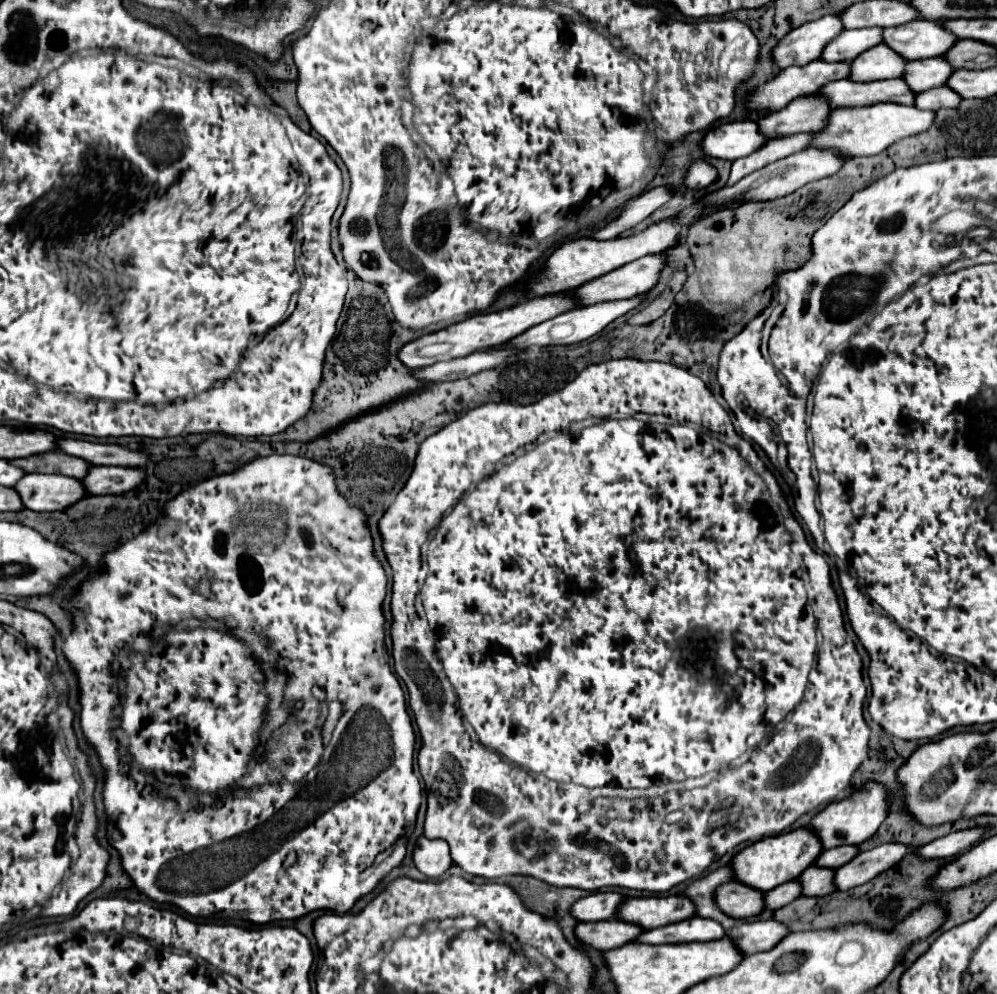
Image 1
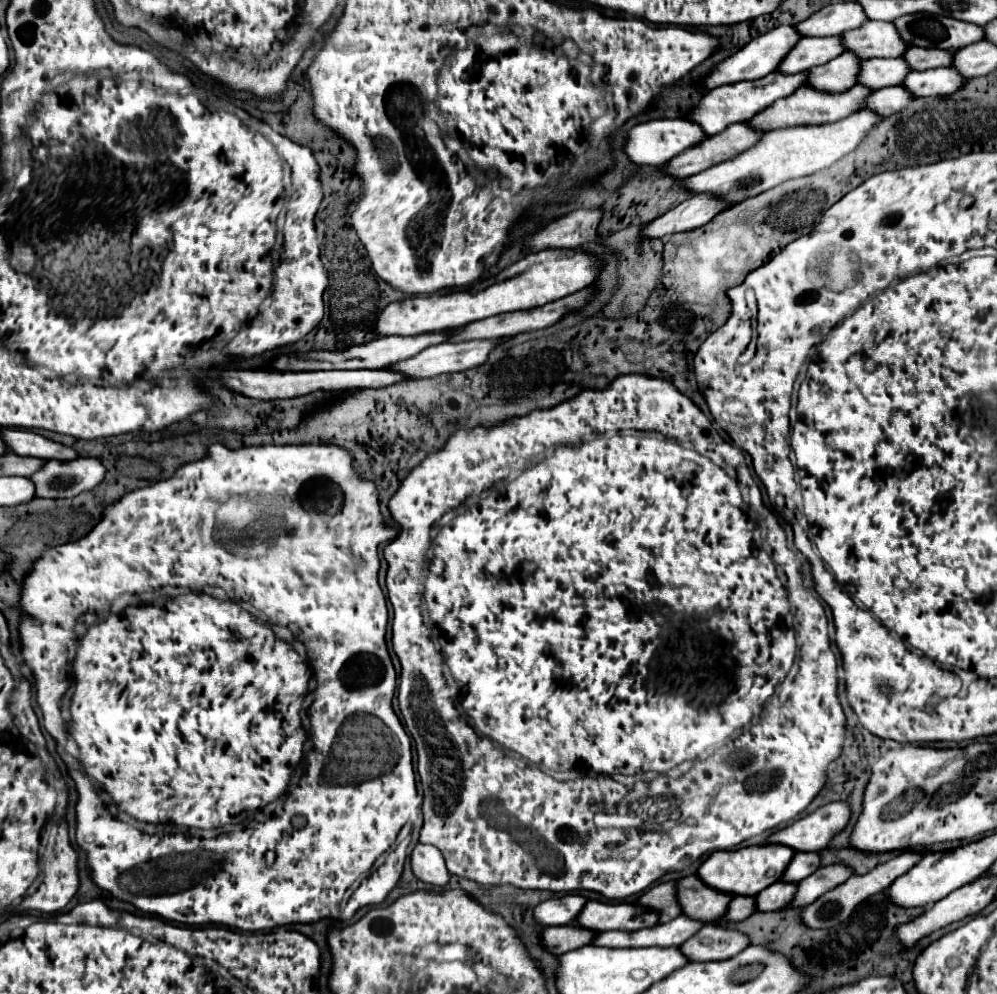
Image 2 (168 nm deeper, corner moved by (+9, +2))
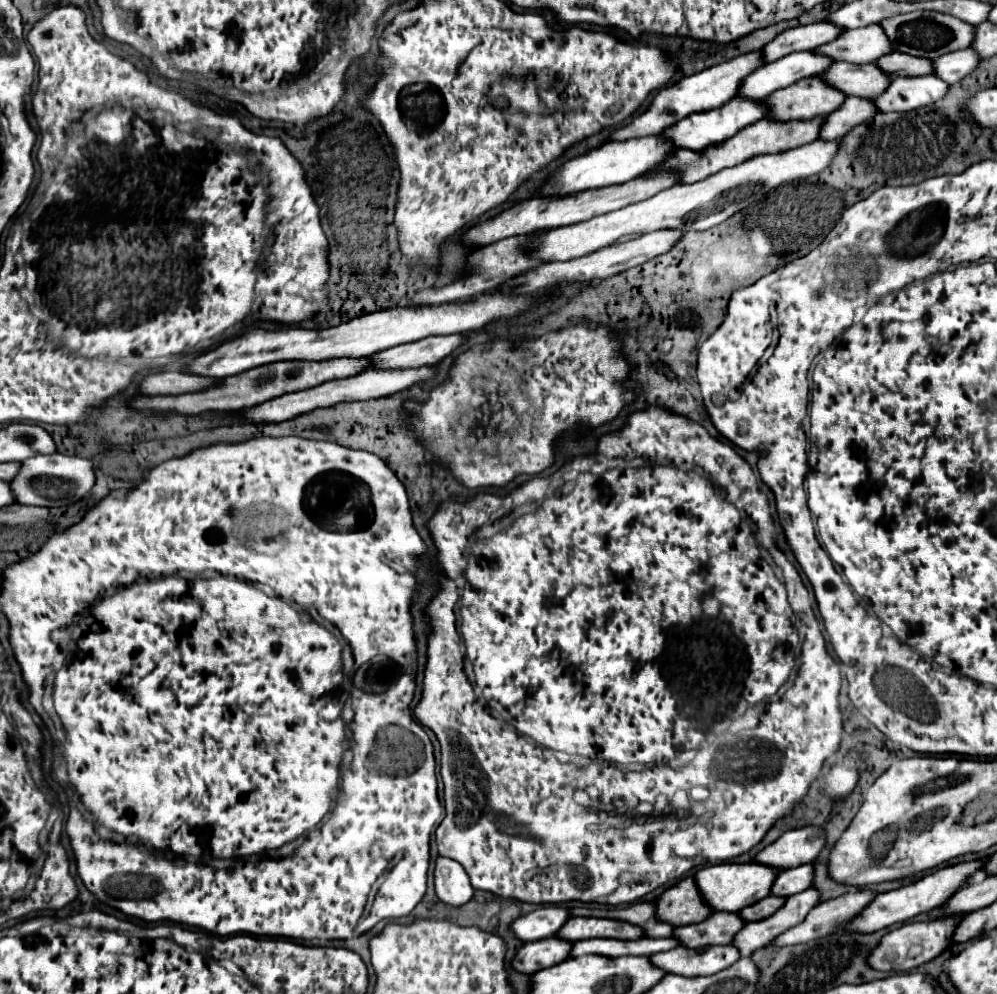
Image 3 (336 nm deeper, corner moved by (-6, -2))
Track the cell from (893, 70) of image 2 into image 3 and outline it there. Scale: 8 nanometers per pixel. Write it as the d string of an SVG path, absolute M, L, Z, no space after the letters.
M844 61L832 63L830 69L820 73L820 79L848 97L866 97L866 99L876 97L890 83L890 77L880 69L876 69L876 65L854 65Z

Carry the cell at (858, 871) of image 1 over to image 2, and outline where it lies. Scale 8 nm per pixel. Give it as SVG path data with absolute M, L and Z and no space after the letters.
M843 863L819 867L813 875L809 875L807 879L803 879L799 883L797 895L789 907L805 907L805 905L817 901L817 897L821 897L829 889L835 889L837 885L843 885L851 875L855 875L853 867L843 865Z

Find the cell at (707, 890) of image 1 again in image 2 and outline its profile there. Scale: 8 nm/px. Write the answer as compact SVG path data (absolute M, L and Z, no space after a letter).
M675 881L651 887L647 893L639 897L637 903L647 909L659 911L661 913L659 923L671 921L673 917L681 915L681 905L677 905L677 883Z

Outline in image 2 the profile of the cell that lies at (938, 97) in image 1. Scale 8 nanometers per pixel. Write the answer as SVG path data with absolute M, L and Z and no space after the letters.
M903 85L899 87L885 87L877 89L869 99L867 99L867 109L879 113L879 115L889 115L905 109L913 99L913 93L909 93Z

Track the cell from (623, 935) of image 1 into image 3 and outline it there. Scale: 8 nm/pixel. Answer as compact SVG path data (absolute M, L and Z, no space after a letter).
M546 937L532 943L524 943L512 959L512 969L518 973L532 975L540 969L546 969L550 965L564 961L570 953L570 947L572 943L562 941L558 937Z

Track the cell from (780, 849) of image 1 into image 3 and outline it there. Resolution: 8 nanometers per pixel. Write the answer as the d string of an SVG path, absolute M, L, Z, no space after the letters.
M722 863L722 865L712 865L704 867L694 875L696 887L700 891L700 897L712 911L730 911L736 913L754 901L760 901L770 895L770 887L774 883L774 877L778 873L766 865L756 865L756 863Z

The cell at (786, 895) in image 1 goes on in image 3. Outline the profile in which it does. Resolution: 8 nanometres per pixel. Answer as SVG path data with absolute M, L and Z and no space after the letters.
M712 913L708 919L676 927L672 937L680 937L684 941L684 947L688 949L700 949L704 945L730 945L734 935L744 927L744 921L738 917L738 913Z

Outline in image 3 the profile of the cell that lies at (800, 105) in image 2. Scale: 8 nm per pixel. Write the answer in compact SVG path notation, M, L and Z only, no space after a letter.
M816 117L812 121L790 121L790 123L760 119L752 125L746 125L744 129L740 129L740 133L736 133L728 141L722 141L720 145L710 145L708 149L702 149L702 151L680 149L680 153L676 153L676 157L672 157L672 161L668 161L668 165L660 165L660 169L672 169L672 165L684 165L684 181L680 181L680 183L696 183L700 179L706 179L710 175L718 173L720 169L740 165L756 155L782 153L788 149L796 149L808 141L816 141L822 123L824 123L824 117Z

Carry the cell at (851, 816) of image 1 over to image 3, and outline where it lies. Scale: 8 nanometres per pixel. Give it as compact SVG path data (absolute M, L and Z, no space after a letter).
M802 827L786 831L772 845L764 847L754 857L754 861L772 867L776 871L784 871L790 867L812 863L822 847L824 847L824 831L820 831L818 827Z

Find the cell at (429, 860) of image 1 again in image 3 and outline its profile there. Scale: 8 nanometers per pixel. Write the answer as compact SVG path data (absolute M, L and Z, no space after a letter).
M440 857L436 861L434 885L436 885L438 899L452 907L466 905L468 899L472 899L474 895L474 889L468 881L466 871L456 861L446 859L446 857Z

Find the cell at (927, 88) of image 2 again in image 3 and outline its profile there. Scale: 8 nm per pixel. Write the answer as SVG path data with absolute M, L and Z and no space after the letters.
M936 75L928 77L894 77L880 93L872 99L878 113L890 113L890 111L912 111L920 109L924 105L930 105L930 101L938 101L948 91L948 83L938 79Z

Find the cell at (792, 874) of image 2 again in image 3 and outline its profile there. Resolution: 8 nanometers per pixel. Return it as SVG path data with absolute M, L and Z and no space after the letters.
M810 863L788 869L788 871L780 871L772 883L770 893L776 897L790 897L790 895L796 895L796 893L808 889L812 883L812 871L814 869Z

